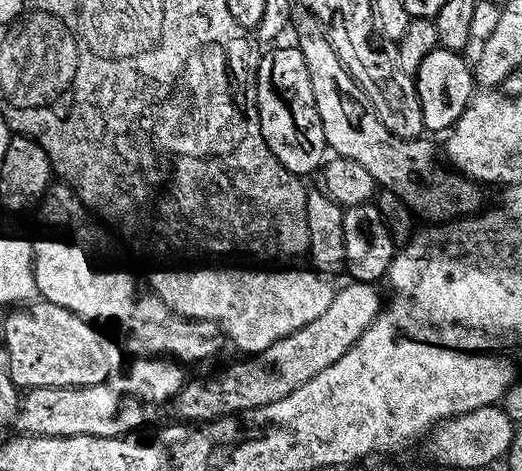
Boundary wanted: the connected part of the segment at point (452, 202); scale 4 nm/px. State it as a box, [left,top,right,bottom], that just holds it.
[295,29,486,224]

